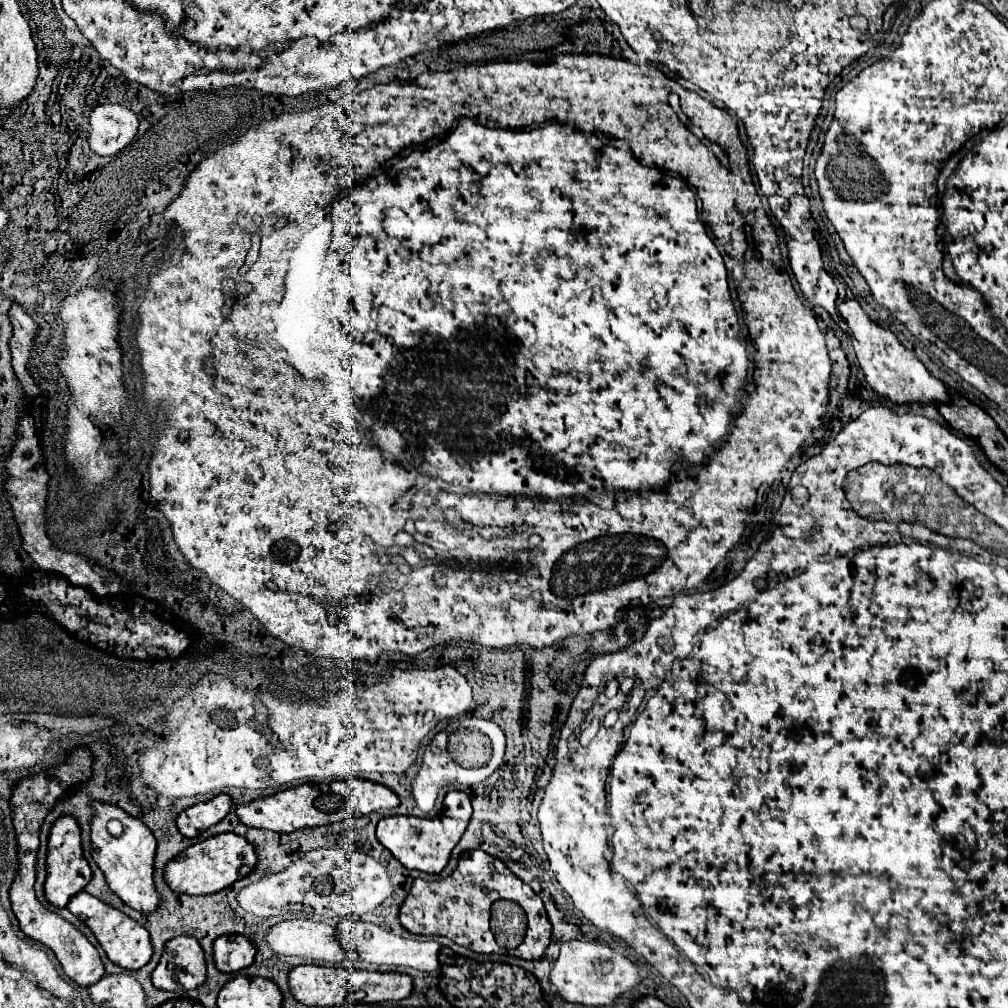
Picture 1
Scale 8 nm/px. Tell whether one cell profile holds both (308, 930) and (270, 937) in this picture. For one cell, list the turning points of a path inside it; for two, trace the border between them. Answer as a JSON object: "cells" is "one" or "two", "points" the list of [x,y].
{"cells":"one","points":[[289,936]]}

